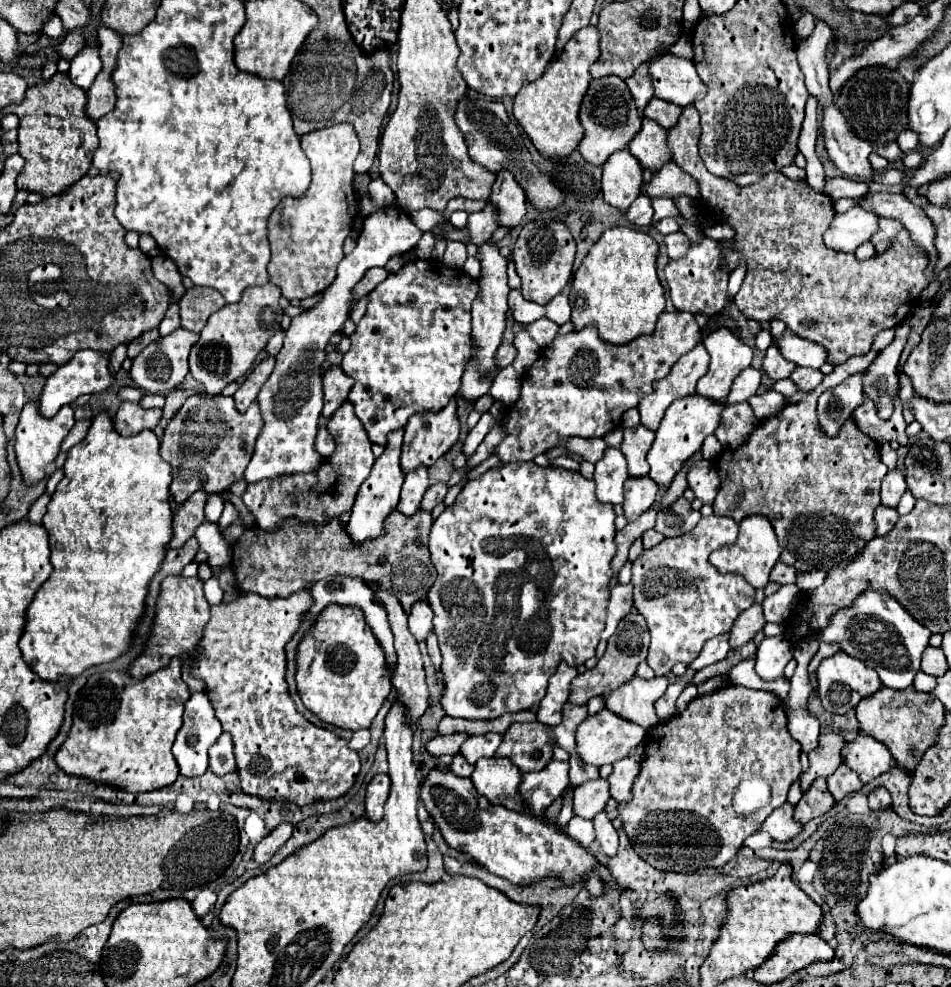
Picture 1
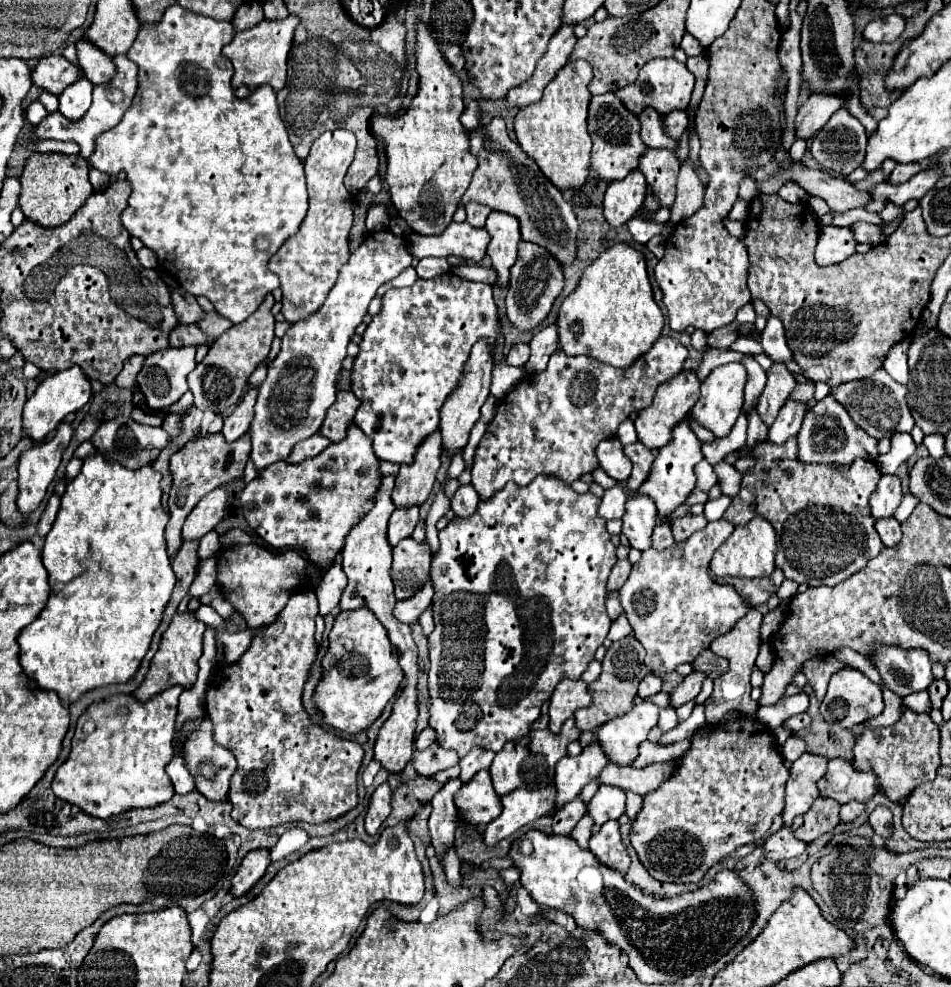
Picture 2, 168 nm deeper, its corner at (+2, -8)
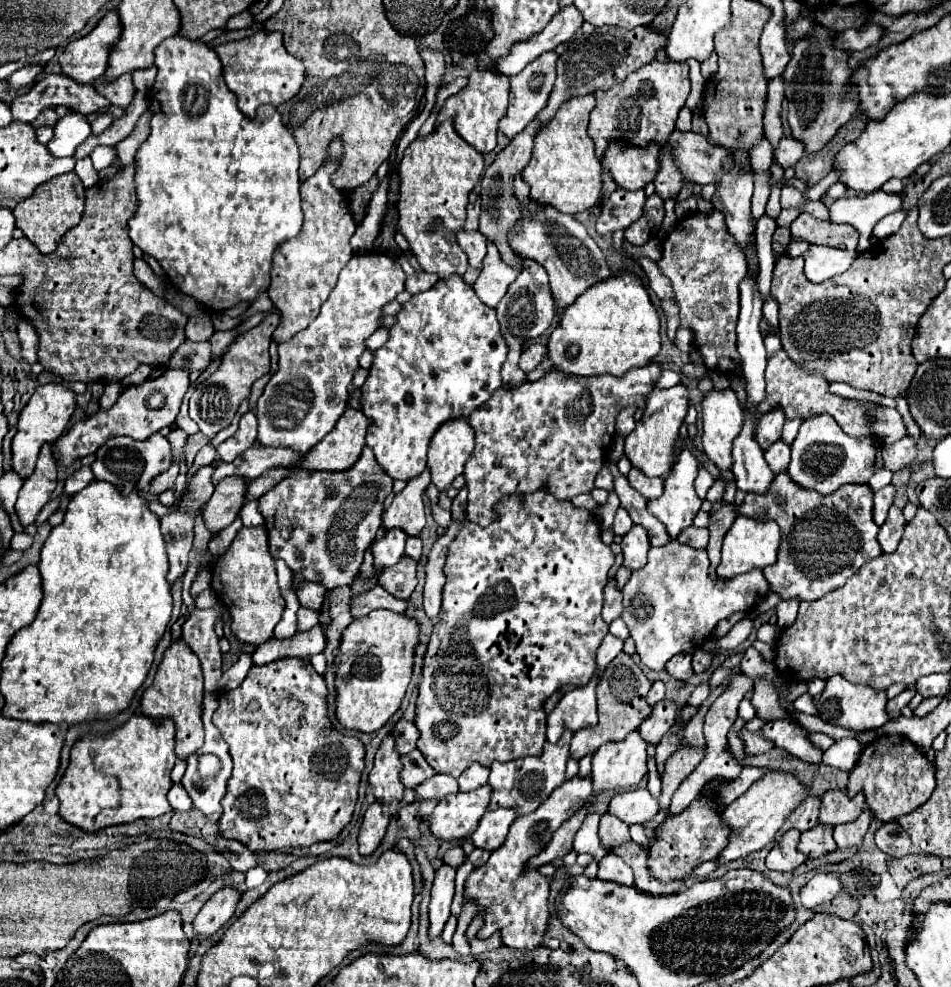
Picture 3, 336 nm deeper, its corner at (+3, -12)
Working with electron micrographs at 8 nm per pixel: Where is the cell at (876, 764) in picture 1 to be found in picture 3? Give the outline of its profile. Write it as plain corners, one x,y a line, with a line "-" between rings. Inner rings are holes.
829,789
821,797
819,807
819,821
829,825
849,823
857,819
857,813
861,813
865,807
865,795
857,793
855,797
849,797
845,789

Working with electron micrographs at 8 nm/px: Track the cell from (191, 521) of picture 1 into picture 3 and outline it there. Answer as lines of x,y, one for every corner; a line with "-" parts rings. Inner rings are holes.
225,477
215,485
215,493
209,499
209,503
203,509
203,523
209,527
211,533
217,533
233,523
233,519
239,515
239,509
243,505
247,485
233,477

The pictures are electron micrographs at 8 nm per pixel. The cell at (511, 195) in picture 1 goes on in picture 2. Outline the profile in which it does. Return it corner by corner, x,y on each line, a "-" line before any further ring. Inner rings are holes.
492,211
488,215
486,231
492,237
488,245
488,255
492,259
492,269
498,275
496,285
504,289
510,279
510,267
516,263
516,257
518,257
520,225
518,225
518,219
514,219
512,215

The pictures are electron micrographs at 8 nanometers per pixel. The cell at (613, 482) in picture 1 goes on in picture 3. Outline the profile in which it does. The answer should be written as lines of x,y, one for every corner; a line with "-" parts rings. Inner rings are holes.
619,507
619,509
617,509
617,513
615,513
613,531
615,531
617,535
625,535
631,527
633,527
633,521
629,519
629,513
627,513
623,507

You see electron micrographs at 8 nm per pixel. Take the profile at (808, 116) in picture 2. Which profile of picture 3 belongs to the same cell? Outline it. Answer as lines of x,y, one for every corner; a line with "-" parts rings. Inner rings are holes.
793,135
791,137
783,137
779,147
775,149
775,159
787,169
793,167
803,155
807,153
807,147
803,141
797,141

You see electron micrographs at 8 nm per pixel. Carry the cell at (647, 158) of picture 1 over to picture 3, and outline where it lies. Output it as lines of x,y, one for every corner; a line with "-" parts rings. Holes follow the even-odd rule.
663,153
661,159
659,159
659,171
653,179
655,193
661,199
677,197
679,191
681,191
681,181
683,181
683,175
681,175
681,171
677,171
677,165
673,163
673,157
669,153

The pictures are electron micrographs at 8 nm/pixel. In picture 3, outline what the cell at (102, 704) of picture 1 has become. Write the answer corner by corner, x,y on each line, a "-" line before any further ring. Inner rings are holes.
133,715
129,721
109,733
83,735
71,749
69,767
57,785
57,797
61,801
59,815
85,831
99,831
109,825
121,825
143,817
159,817
171,811
167,791
171,783
171,769
175,765
175,723
169,717
153,719
145,715

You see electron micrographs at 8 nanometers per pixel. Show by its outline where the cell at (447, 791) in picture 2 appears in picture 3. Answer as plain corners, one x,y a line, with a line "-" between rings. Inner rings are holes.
443,863
435,871
435,883
431,889
431,905
429,905
429,937
439,937
443,931
445,921
451,915
451,903
455,893
455,867

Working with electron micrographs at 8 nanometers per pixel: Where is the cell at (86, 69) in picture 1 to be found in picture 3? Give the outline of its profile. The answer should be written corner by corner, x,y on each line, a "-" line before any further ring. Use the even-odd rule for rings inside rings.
69,109
65,117
61,117
55,125
55,137
47,143
49,151
57,157
69,157
75,153
77,145
81,145
91,135
91,127
87,115

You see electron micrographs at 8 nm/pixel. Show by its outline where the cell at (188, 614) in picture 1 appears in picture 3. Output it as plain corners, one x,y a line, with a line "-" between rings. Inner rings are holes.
181,639
173,641
165,653
163,661
157,669
155,681
151,687
145,689
141,697
141,711
147,717
171,717
175,721
177,729
177,747
175,753
181,759
187,759
193,751
197,751
203,743
203,727
201,727
201,703
203,703
203,673
201,673
201,663
197,663
197,655
193,649

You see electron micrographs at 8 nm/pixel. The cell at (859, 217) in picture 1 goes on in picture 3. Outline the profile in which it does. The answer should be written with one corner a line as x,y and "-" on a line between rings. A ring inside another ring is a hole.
811,245
803,253
805,275
813,283
823,283
825,279
831,279
833,275
847,271
847,267
851,267
855,257
857,257
857,251
825,247
825,245

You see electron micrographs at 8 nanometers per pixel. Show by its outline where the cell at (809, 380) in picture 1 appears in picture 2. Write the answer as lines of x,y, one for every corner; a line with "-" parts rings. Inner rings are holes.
788,399
786,405
782,407
782,411
778,413
778,419
770,427
768,441
770,443
786,443
786,439
794,437
800,431
804,411
806,411
806,405
794,403
794,401

